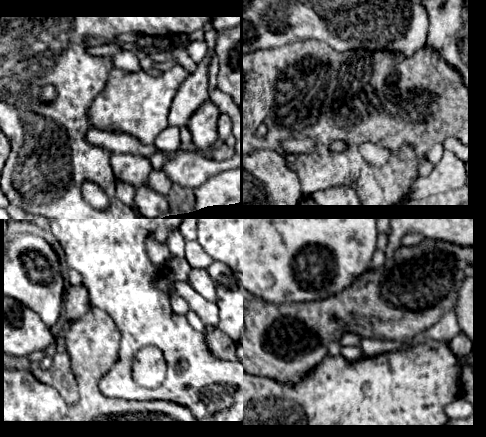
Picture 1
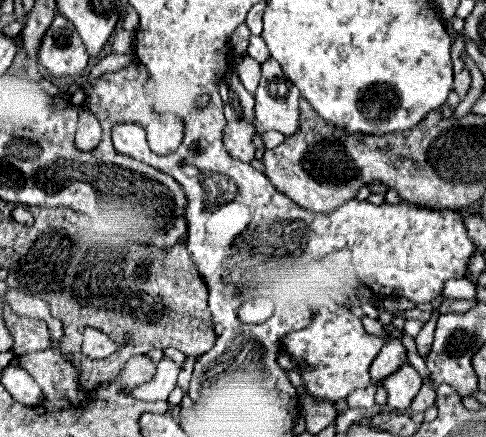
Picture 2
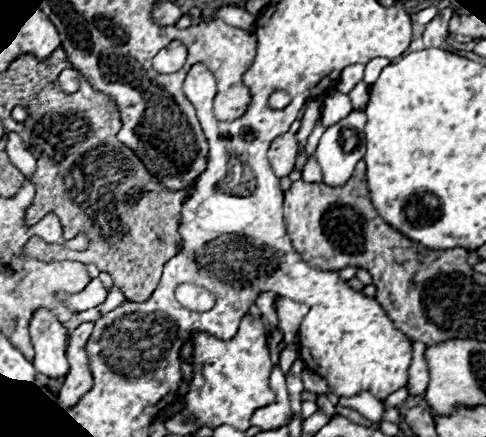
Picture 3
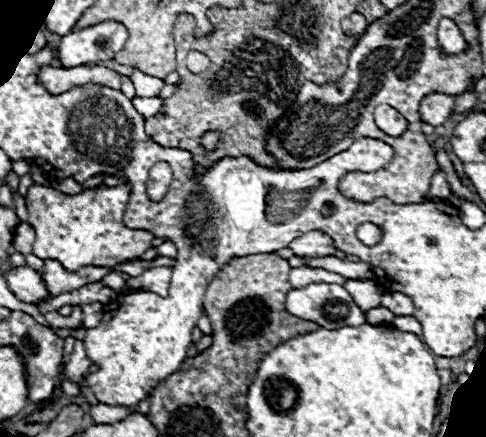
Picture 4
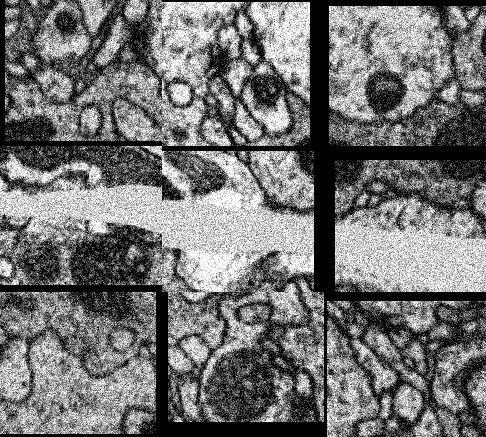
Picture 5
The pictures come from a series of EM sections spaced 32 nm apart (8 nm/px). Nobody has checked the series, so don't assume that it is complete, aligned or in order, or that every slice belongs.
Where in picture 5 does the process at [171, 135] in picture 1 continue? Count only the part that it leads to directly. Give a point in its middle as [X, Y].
[372, 429]

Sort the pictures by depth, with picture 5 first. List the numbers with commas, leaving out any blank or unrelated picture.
5, 4, 3, 2, 1

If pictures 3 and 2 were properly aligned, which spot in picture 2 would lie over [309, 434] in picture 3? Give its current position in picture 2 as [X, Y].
[427, 349]

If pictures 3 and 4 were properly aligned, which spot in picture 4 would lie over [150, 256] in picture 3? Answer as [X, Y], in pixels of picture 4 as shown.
[192, 132]

